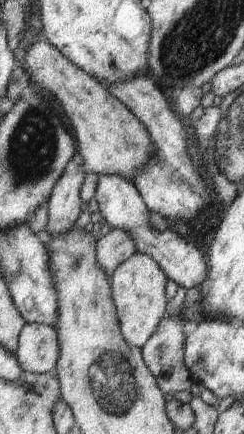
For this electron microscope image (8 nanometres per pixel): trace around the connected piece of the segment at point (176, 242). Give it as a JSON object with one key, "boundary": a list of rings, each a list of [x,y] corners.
{"boundary":[[[97,175],[93,199],[97,203],[101,222],[109,224],[113,229],[121,229],[129,233],[127,237],[131,237],[135,253],[141,253],[153,259],[163,274],[174,281],[178,287],[187,290],[191,287],[202,286],[205,279],[205,258],[201,256],[201,252],[191,240],[183,239],[175,233],[155,231],[151,227],[147,207],[143,204],[132,181],[127,181],[119,175]]]}

